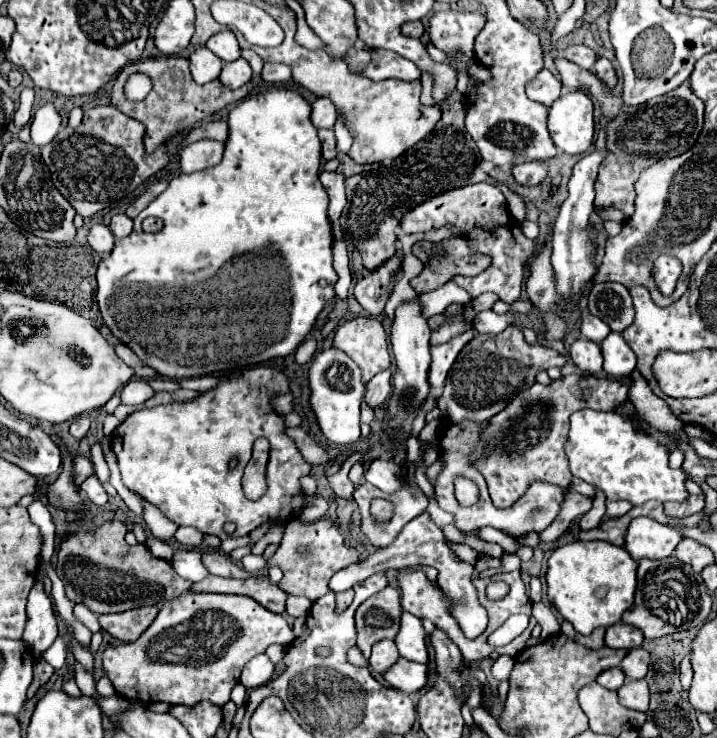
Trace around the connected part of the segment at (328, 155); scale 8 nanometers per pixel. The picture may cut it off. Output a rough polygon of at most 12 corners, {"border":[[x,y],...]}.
{"border":[[318,129],[322,157],[336,157],[336,137],[332,129]]}

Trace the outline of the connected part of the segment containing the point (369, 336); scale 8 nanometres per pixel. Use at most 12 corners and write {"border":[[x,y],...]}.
{"border":[[360,315],[334,331],[332,347],[352,355],[364,385],[390,367],[386,331]]}

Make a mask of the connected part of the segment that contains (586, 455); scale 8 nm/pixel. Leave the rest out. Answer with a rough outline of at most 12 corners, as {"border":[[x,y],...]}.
{"border":[[580,409],[574,477],[608,501],[684,501],[668,449],[618,413]]}

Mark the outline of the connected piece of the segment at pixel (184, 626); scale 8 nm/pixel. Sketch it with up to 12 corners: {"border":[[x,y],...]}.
{"border":[[184,593],[102,653],[118,695],[224,705],[294,639],[244,595]]}

